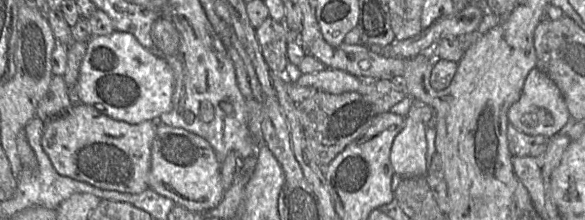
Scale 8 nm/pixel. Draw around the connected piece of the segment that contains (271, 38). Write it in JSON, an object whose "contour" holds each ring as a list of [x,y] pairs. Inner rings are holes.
{"contour":[[[270,17],[255,30],[262,55],[273,74],[282,74],[289,63],[286,30],[283,22],[275,21]]]}

